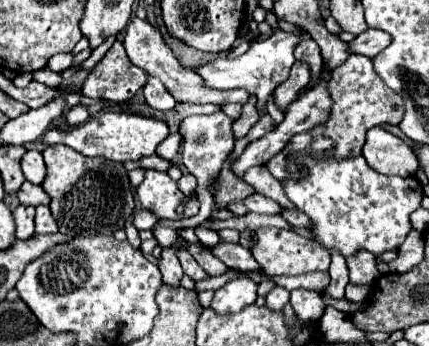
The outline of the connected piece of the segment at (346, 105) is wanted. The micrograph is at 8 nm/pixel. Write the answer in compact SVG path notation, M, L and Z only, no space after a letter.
M349 55L349 59L333 69L333 77L329 83L331 97L335 101L335 107L331 109L331 117L325 125L315 127L313 131L299 133L291 139L287 145L293 151L305 151L305 149L315 149L317 153L321 151L331 151L335 157L355 157L361 155L361 147L365 143L365 133L381 123L393 123L397 125L403 119L403 101L397 93L393 93L381 77L373 71L373 63L369 57L361 55Z

